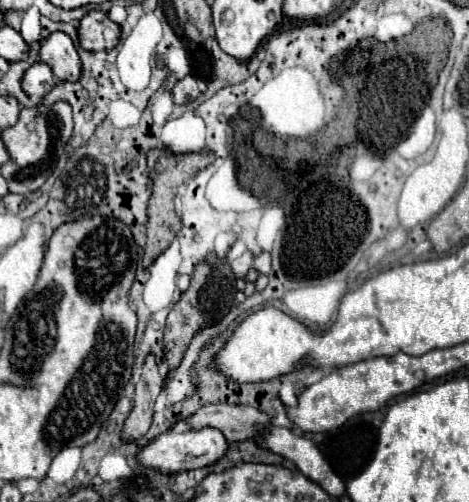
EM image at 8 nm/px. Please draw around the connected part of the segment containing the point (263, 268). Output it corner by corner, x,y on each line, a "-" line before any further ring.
261,252
261,254
255,258
253,268
257,268
259,274
269,274
269,270
271,270
271,254
269,254
269,252

